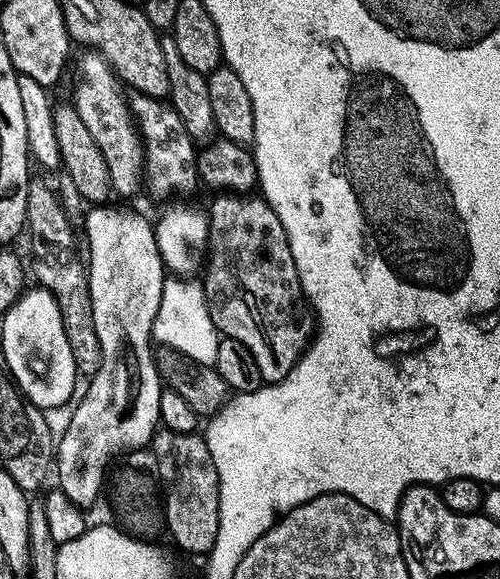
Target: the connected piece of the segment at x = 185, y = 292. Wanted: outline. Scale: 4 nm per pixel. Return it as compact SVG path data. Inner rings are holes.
M176 277L165 282L162 305L152 326L152 338L157 344L190 359L196 363L213 366L216 362L220 334L208 312L208 302L203 286L199 282Z

